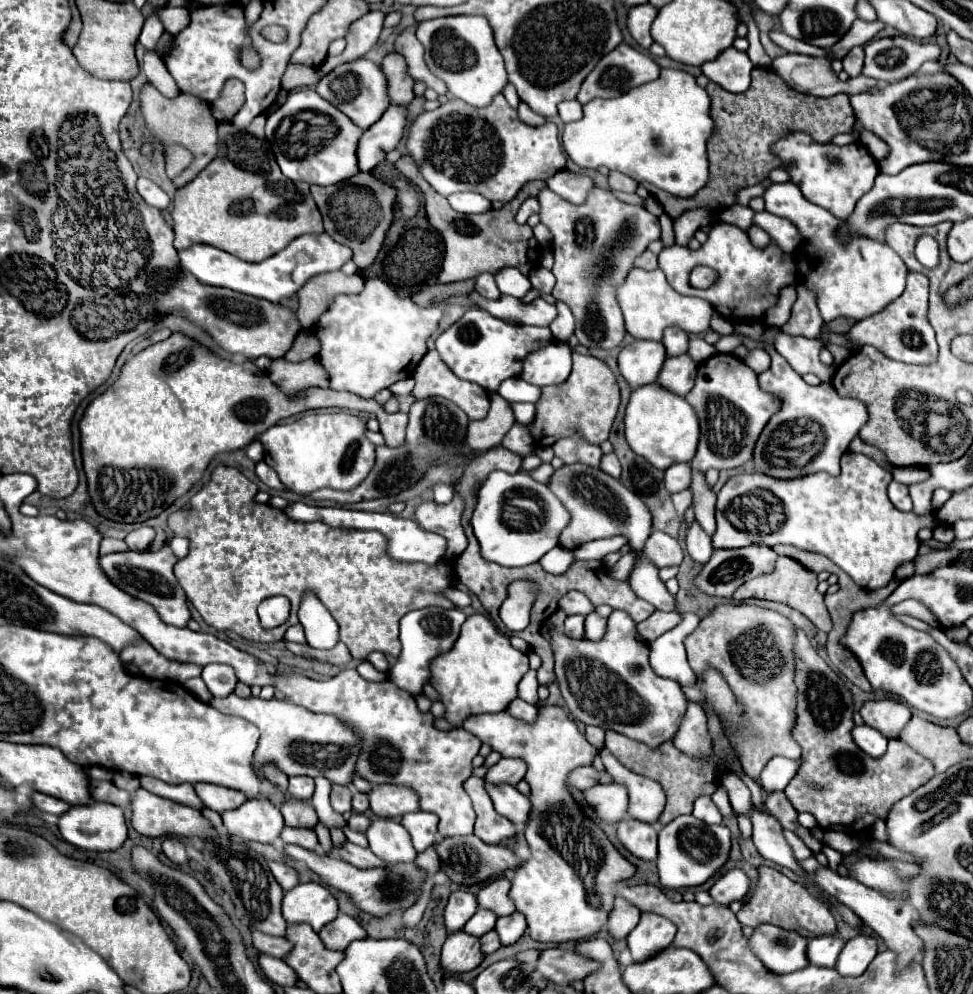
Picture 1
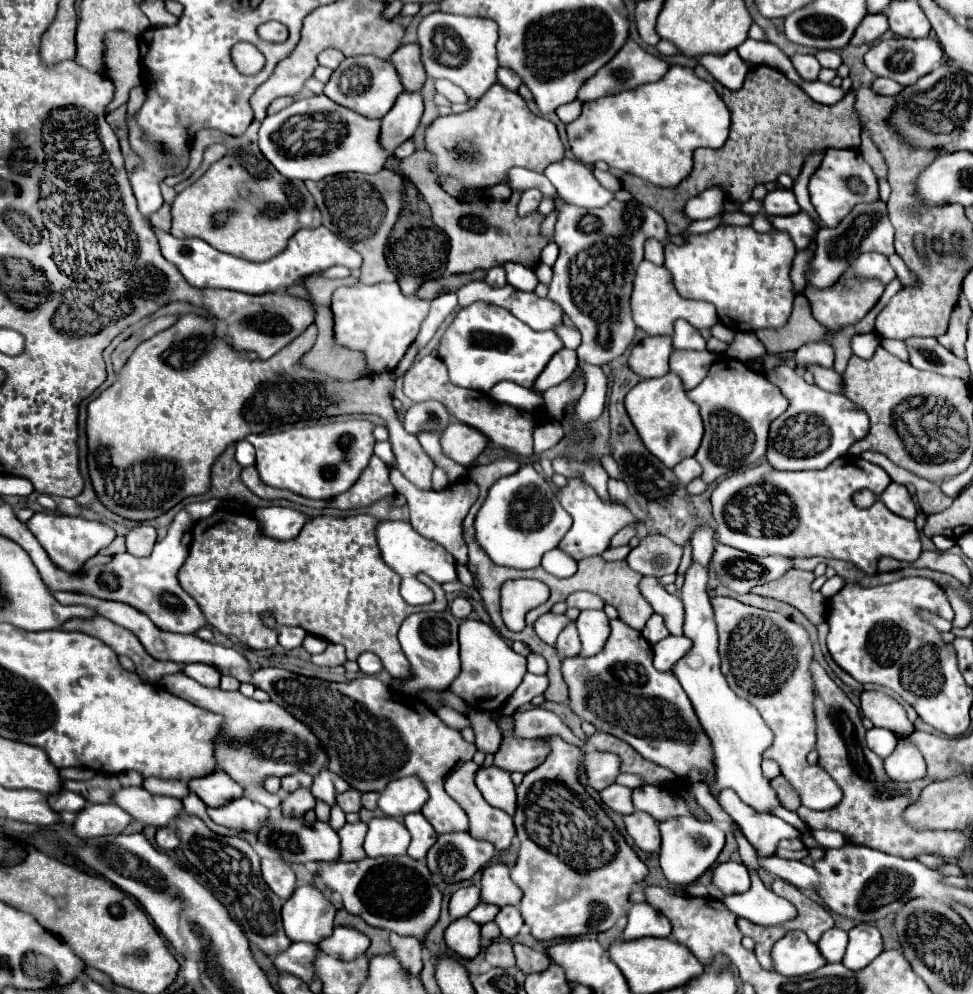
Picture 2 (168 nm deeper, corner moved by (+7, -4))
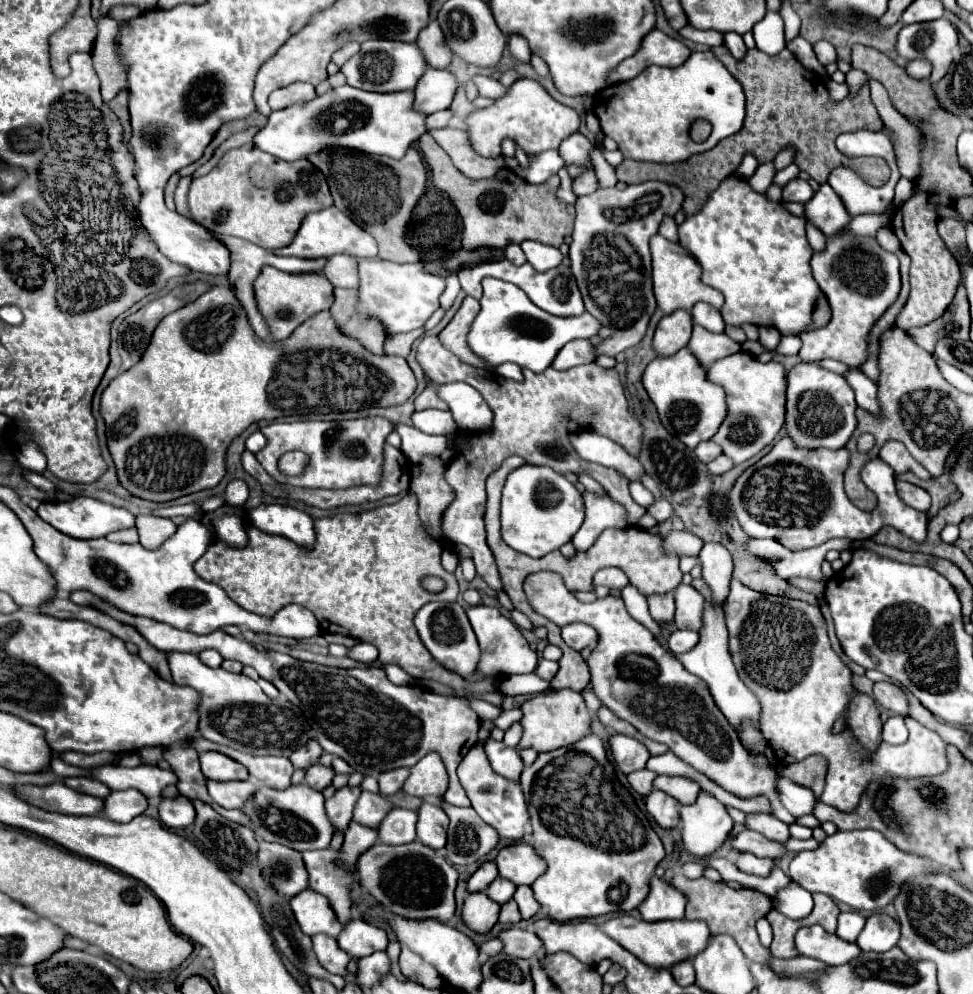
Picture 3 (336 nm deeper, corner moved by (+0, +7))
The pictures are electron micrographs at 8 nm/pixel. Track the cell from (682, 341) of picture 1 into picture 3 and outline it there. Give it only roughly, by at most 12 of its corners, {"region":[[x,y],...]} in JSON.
{"region":[[695,304],[691,308],[693,322],[723,332],[725,322],[711,304]]}

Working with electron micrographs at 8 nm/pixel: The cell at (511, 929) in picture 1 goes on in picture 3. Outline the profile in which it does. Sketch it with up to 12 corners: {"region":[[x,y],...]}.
{"region":[[517,886],[513,900],[525,920],[541,908],[531,886]]}

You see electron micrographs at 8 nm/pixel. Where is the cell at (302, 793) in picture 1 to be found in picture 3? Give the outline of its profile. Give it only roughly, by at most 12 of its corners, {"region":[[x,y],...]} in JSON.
{"region":[[309,740],[291,754],[295,768],[309,768],[319,760],[323,748]]}

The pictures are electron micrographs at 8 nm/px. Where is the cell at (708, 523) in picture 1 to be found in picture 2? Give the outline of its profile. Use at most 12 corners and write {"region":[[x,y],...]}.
{"region":[[698,527],[692,533],[692,559],[708,567],[714,553],[714,529]]}

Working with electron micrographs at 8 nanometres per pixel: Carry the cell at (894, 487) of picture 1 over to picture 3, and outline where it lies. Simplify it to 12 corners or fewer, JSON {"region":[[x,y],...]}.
{"region":[[897,482],[905,504],[927,512],[931,496],[915,484]]}

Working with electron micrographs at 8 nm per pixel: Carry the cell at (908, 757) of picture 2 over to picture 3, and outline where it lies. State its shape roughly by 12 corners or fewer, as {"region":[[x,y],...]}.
{"region":[[731,580],[729,652],[777,764],[827,756],[821,802],[947,770],[943,738],[871,754],[819,606]]}

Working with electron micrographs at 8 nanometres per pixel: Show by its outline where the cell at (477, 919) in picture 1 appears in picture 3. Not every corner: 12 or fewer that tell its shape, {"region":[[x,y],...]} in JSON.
{"region":[[501,876],[485,890],[489,898],[505,904],[515,894],[515,884]]}

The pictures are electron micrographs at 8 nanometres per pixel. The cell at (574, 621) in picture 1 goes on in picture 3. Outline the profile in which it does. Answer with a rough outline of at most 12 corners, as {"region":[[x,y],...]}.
{"region":[[587,624],[561,628],[565,644],[583,650],[593,644],[597,632]]}

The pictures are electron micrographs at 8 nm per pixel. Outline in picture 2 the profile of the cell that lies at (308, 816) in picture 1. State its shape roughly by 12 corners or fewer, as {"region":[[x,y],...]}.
{"region":[[310,789],[284,795],[282,815],[304,815],[314,809]]}

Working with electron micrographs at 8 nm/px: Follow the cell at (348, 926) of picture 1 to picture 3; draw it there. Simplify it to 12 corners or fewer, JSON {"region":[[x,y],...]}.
{"region":[[363,920],[337,938],[353,958],[387,948],[387,932]]}

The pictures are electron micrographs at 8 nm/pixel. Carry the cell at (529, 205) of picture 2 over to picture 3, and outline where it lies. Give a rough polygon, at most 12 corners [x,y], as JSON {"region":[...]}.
{"region":[[559,150],[529,156],[523,178],[541,184],[563,168]]}

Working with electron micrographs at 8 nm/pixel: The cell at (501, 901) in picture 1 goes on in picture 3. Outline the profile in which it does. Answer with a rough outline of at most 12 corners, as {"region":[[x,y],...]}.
{"region":[[509,844],[495,858],[499,876],[533,884],[547,862],[531,844]]}

